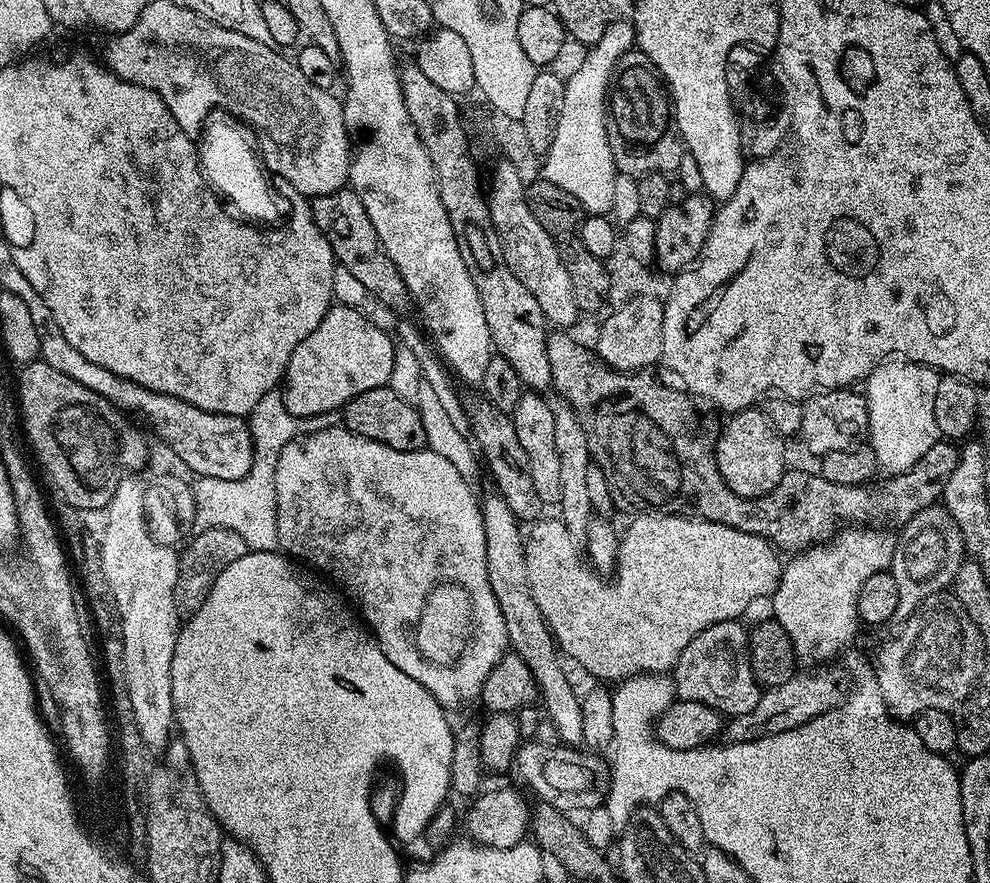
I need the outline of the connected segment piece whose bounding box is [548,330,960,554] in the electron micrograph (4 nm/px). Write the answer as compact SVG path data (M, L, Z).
M556 330L548 337L548 361L550 362L550 374L552 375L552 388L555 391L560 391L563 403L567 404L569 408L574 410L574 414L582 422L582 430L586 430L586 446L592 455L592 463L599 466L602 474L606 474L606 482L609 488L615 493L614 500L617 505L620 504L624 508L633 508L633 513L639 514L642 512L650 512L659 510L669 514L678 516L690 516L698 520L709 520L710 522L718 522L726 526L734 526L734 530L742 530L749 532L755 536L766 538L777 549L783 550L785 548L788 554L795 554L803 552L805 548L812 547L813 544L823 544L825 540L832 539L842 526L876 526L881 522L879 520L897 520L897 525L903 526L910 518L914 518L914 514L918 514L922 510L926 510L929 506L937 503L943 497L946 490L946 481L950 479L950 474L954 474L954 470L958 466L958 458L960 457L960 448L952 442L938 442L934 446L930 446L930 450L926 450L926 454L918 462L914 462L914 466L910 466L910 470L906 470L902 474L885 479L885 484L878 488L873 486L842 486L835 484L826 479L825 476L812 472L792 472L792 470L785 471L784 476L778 482L778 486L774 486L774 490L770 490L764 496L755 496L754 498L746 498L734 494L734 490L730 490L730 486L726 486L726 482L722 478L722 474L716 465L716 450L714 447L713 433L708 433L704 429L704 424L700 421L700 416L696 413L696 408L693 397L685 394L679 387L668 389L666 385L660 380L655 380L648 370L641 370L639 372L618 372L614 368L609 368L608 363L605 362L599 354L591 347L588 348L584 344L579 344L574 337L568 336L567 331Z

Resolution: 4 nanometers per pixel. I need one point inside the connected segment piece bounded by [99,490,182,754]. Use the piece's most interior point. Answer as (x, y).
(143, 574)

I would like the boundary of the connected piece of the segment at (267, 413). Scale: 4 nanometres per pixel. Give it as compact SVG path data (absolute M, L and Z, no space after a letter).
M273 390L262 394L258 406L247 417L248 429L254 446L254 462L250 474L241 480L223 480L209 476L197 479L194 484L196 509L192 532L205 532L215 528L234 530L242 537L249 550L254 552L275 552L280 548L278 538L278 518L276 517L276 491L274 490L274 470L284 447L301 435L301 421L286 410L284 393Z

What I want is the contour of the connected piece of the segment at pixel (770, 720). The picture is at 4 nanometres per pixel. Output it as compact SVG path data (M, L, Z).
M820 666L817 672L797 671L782 686L774 686L761 691L758 706L749 710L746 714L738 714L731 717L722 729L722 736L729 744L741 744L742 742L754 742L774 734L782 734L791 728L802 726L822 713L835 708L842 699L840 684L836 676L831 672L831 667Z

